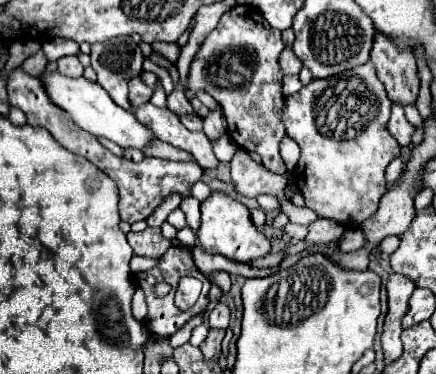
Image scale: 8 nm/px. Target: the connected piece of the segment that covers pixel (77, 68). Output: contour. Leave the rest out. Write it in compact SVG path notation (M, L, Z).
M63 56L57 60L57 64L59 64L59 72L65 76L73 76L73 78L83 76L83 66L77 56Z

